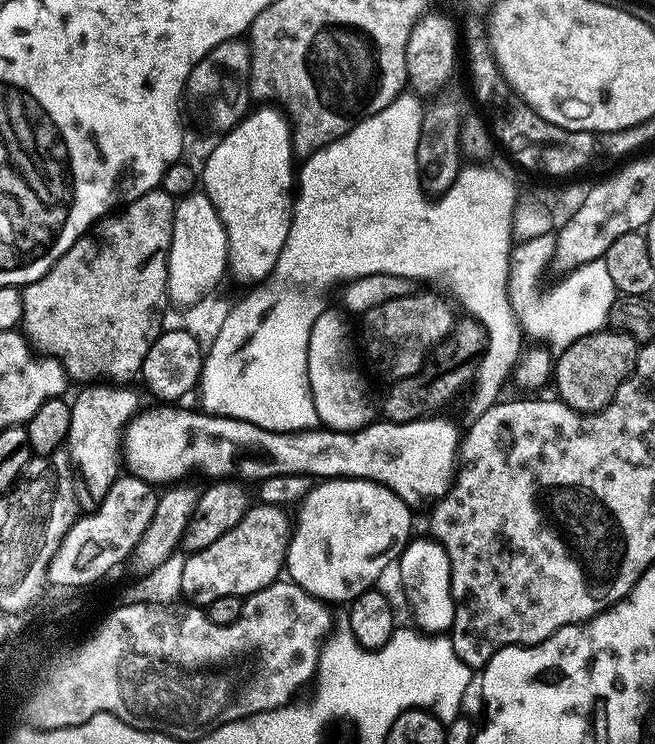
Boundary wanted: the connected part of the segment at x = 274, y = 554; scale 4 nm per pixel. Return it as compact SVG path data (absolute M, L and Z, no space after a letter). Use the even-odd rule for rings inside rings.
M257 503L249 507L244 515L244 521L234 526L218 542L206 546L202 550L186 555L185 565L182 571L181 588L179 595L185 601L196 606L209 606L216 600L216 596L240 596L247 598L253 592L262 590L270 584L275 584L281 579L286 568L286 557L288 554L288 542L290 539L290 520L284 517L285 509L280 506Z

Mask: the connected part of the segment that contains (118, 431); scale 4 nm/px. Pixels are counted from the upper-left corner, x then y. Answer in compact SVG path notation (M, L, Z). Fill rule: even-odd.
M92 382L81 387L84 389L77 394L76 400L71 401L66 455L83 491L85 488L93 498L106 495L112 483L121 475L124 432L133 416L142 408L139 394L132 388L124 387L128 386Z

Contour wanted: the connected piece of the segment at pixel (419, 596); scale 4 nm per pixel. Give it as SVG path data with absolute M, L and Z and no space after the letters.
M409 539L400 554L398 569L400 580L404 583L404 596L412 607L412 616L416 619L415 627L424 634L444 634L449 631L456 613L456 599L452 596L450 578L450 558L444 547L436 540Z

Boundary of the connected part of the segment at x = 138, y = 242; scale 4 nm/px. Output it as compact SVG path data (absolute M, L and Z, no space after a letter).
M163 190L142 194L142 198L130 201L130 203L123 205L115 214L109 215L107 218L93 224L90 234L80 236L78 242L74 242L74 246L70 246L70 250L66 254L62 254L62 258L58 258L58 262L54 262L54 266L46 275L34 282L23 285L23 335L37 353L51 356L53 360L59 360L60 365L64 367L64 371L68 373L73 381L84 380L80 382L92 382L97 378L111 378L116 382L124 382L127 381L124 380L127 376L133 375L135 377L139 373L150 346L160 336L162 328L160 319L164 316L164 307L169 307L170 304L167 288L167 268L176 205L177 201L174 197L169 192Z

